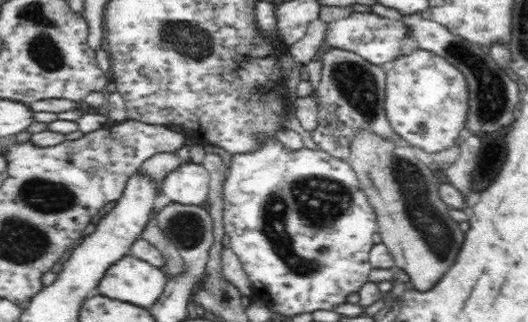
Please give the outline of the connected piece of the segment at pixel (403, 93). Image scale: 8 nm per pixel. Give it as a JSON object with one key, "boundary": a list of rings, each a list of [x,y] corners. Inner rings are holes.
{"boundary":[[[422,48],[410,54],[398,56],[393,67],[386,72],[386,117],[391,127],[403,139],[405,145],[427,153],[437,153],[448,149],[460,136],[466,114],[468,114],[469,90],[462,71],[450,64],[443,56]]]}

